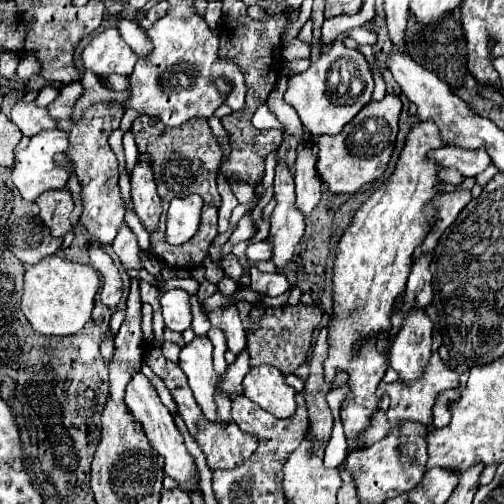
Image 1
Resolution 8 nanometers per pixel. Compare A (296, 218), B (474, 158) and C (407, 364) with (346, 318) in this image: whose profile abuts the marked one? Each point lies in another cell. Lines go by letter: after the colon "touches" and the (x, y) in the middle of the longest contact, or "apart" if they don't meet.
A: apart
B: touches (429, 159)
C: touches (388, 359)

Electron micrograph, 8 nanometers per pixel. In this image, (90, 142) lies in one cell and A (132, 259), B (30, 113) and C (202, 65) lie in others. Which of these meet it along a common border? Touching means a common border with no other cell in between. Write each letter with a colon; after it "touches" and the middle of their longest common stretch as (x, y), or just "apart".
A: touches (116, 236)
B: touches (51, 117)
C: touches (117, 107)

